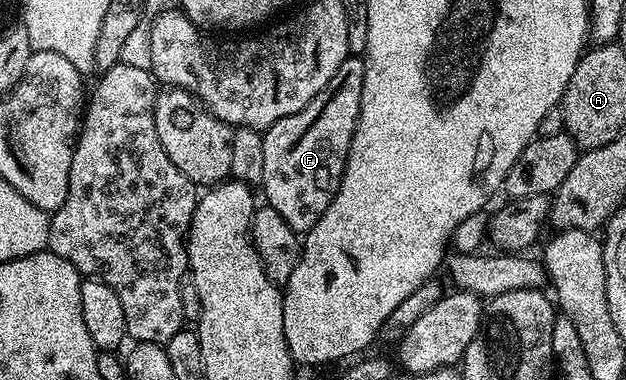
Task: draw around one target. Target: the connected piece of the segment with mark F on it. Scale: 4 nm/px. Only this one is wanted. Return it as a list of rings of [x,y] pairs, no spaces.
[[[350,57],[339,65],[335,77],[323,85],[323,89],[299,113],[291,113],[291,117],[283,117],[275,121],[264,132],[263,141],[263,181],[259,184],[260,190],[265,190],[264,202],[291,225],[291,229],[298,233],[309,231],[319,217],[331,205],[337,187],[347,165],[347,157],[351,149],[353,134],[359,122],[361,102],[363,101],[363,73],[365,60],[361,57]]]

